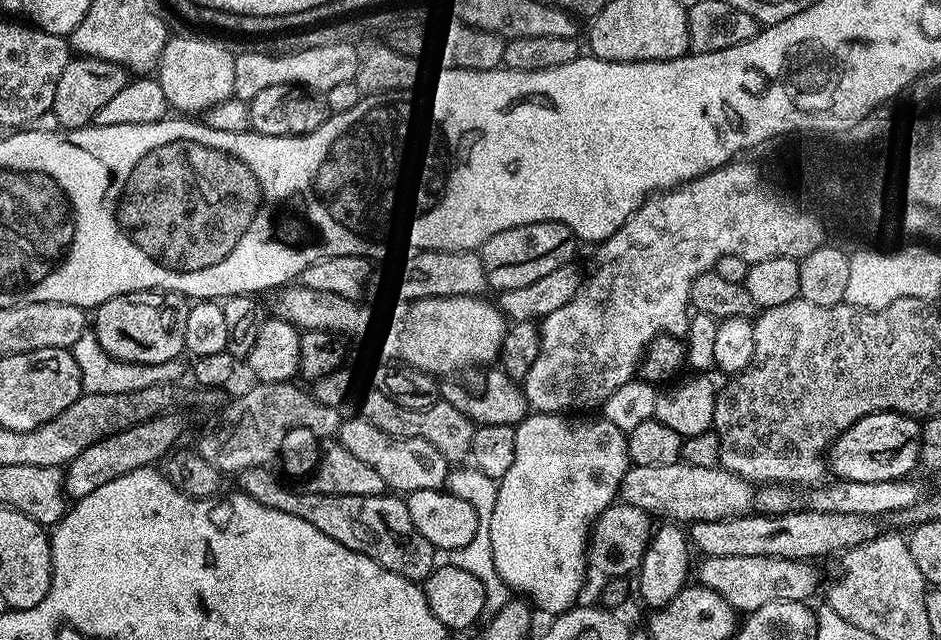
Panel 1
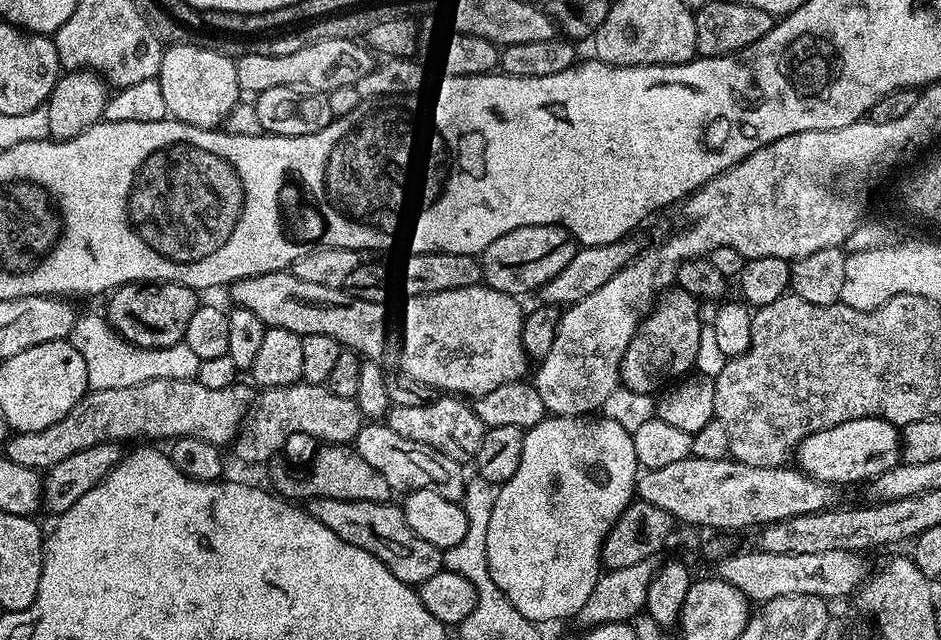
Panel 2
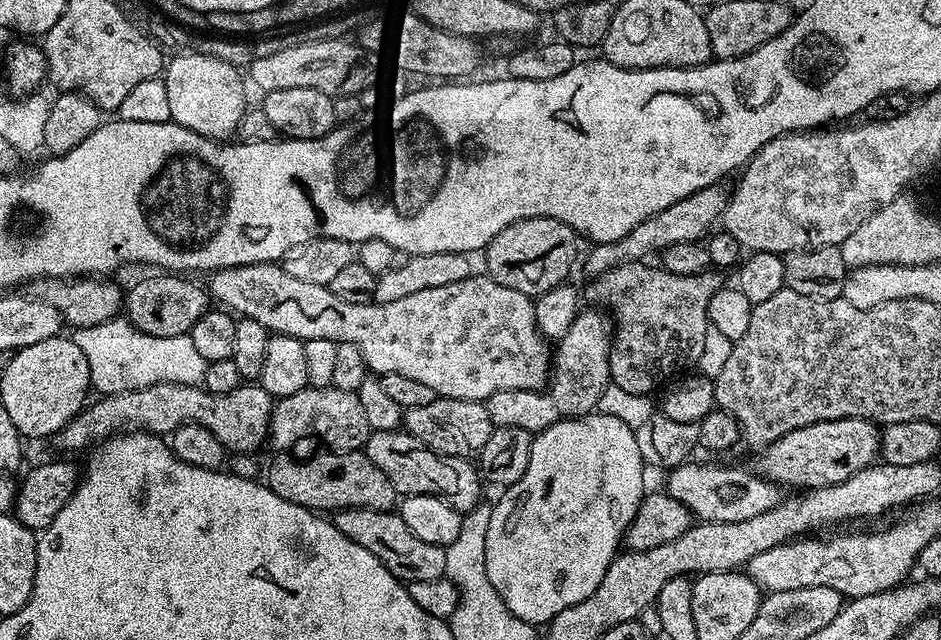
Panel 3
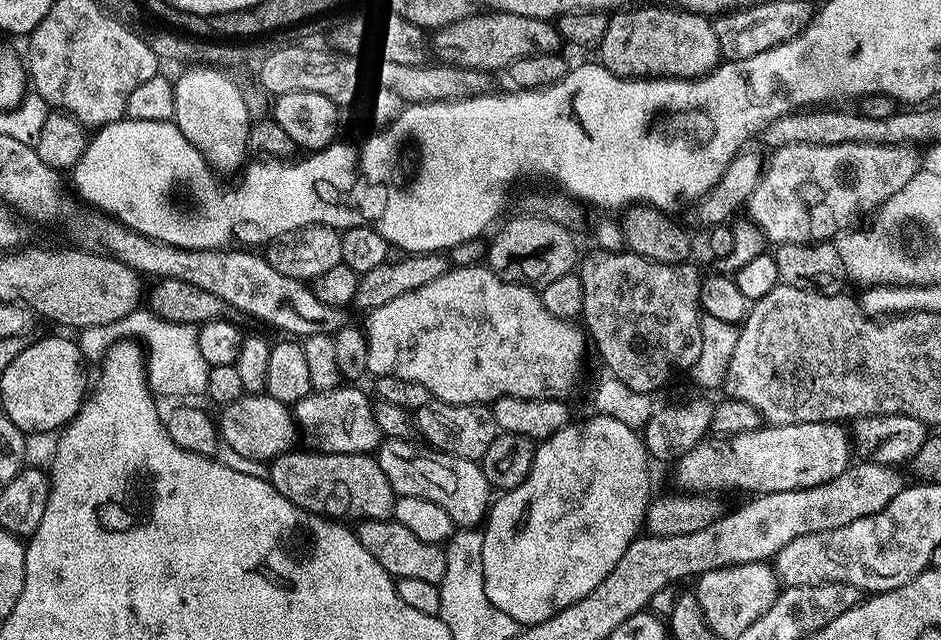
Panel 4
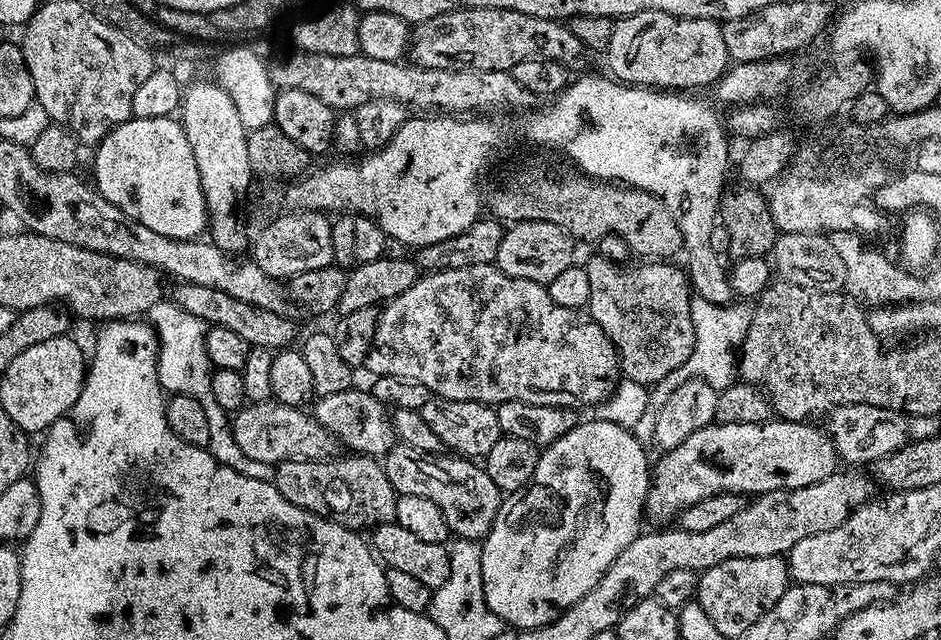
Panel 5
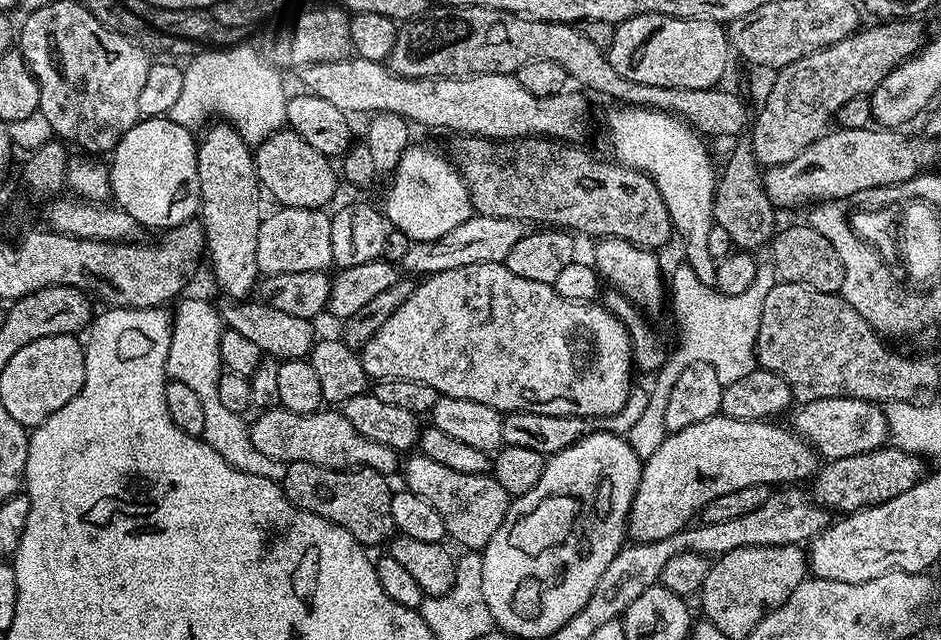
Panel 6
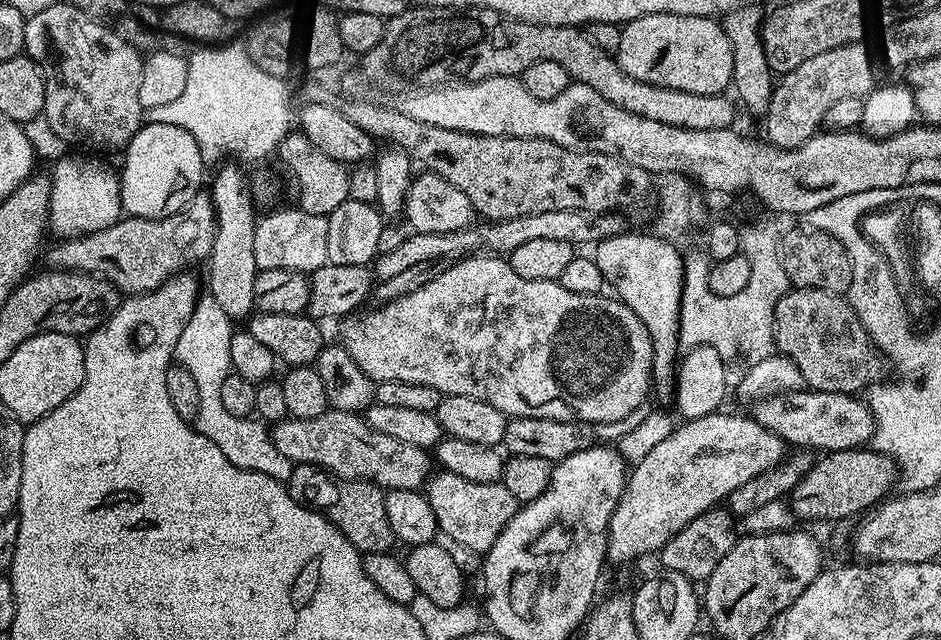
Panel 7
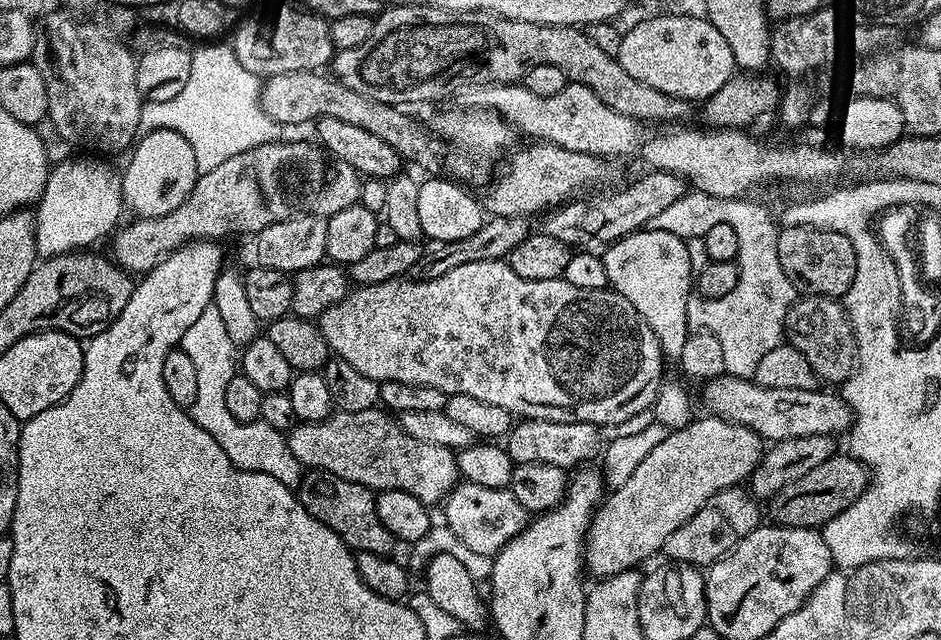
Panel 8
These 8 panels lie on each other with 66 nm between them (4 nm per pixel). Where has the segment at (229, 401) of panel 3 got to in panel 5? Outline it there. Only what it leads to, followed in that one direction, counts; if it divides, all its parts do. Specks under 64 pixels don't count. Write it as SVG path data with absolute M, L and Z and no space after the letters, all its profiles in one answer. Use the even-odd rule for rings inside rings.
M269 402L248 404L231 417L231 426L242 454L257 462L281 464L287 460L327 460L338 452L336 436L304 408Z

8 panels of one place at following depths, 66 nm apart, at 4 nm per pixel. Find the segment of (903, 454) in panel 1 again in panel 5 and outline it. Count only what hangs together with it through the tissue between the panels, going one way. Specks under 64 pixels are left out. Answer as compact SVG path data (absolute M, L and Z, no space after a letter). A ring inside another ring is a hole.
M769 418L763 424L713 422L702 430L694 430L686 442L663 453L657 464L655 461L644 503L647 519L675 521L682 510L714 494L759 494L794 490L822 482L822 478L837 471L838 457L827 431L814 425L812 422Z

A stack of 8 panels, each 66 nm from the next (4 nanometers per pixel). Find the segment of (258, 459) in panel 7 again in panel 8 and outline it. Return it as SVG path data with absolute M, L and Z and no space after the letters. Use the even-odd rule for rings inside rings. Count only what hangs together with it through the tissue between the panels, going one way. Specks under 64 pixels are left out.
M214 304L204 310L201 317L186 330L180 347L190 355L198 375L198 398L190 410L192 419L218 442L218 446L221 446L226 456L239 469L268 474L292 489L292 480L296 480L298 458L292 460L294 456L288 456L290 448L284 448L288 443L287 437L261 420L254 423L238 422L227 409L226 385L230 382L230 378L236 375L238 368L236 343L230 338L228 327L223 325L222 317ZM274 438L276 438L276 452L260 452L260 448L268 448L268 444Z

